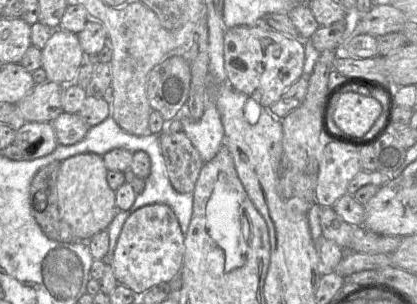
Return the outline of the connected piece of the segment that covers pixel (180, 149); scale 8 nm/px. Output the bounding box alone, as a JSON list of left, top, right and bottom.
[159,131,204,193]

